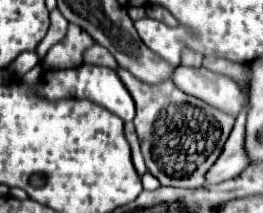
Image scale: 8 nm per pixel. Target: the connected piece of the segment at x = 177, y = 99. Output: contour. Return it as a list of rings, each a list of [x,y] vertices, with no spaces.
[[[118,68],[118,76],[136,102],[134,124],[148,172],[154,174],[162,186],[200,188],[204,184],[206,162],[210,156],[214,162],[222,152],[222,146],[234,126],[234,118],[184,94],[172,82],[164,82],[164,86],[150,86],[134,80],[134,76],[122,68]]]

